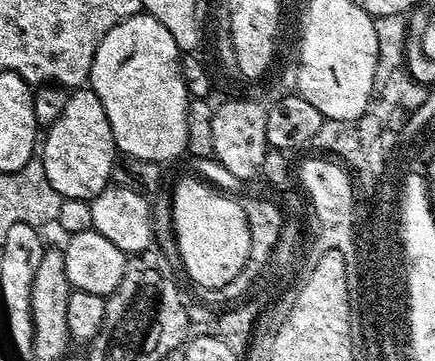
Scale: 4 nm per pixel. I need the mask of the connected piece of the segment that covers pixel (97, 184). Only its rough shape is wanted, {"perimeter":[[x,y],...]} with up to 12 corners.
{"perimeter":[[68,94],[41,139],[56,196],[91,201],[117,148],[101,101]]}

